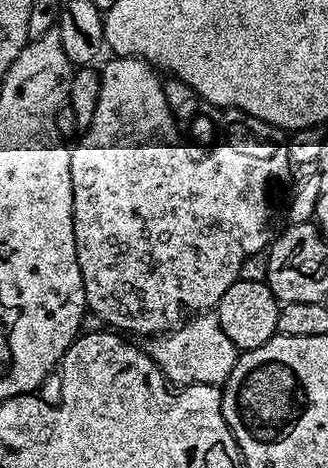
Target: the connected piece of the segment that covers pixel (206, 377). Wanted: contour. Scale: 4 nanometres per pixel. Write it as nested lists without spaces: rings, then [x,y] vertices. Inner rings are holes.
[[[197,313],[167,337],[156,337],[147,344],[146,350],[169,384],[177,388],[188,387],[192,383],[202,385],[222,385],[234,369],[238,352],[235,345],[222,333],[218,317],[214,313]]]

